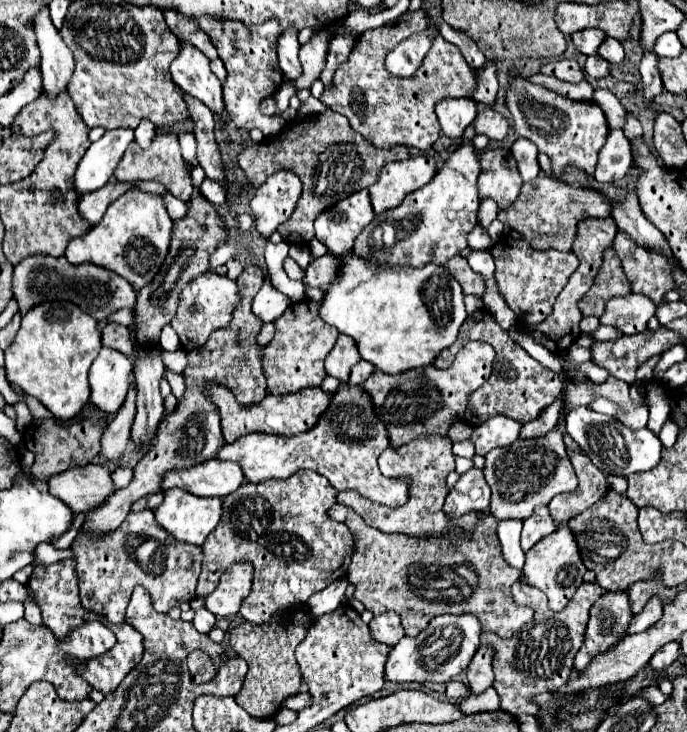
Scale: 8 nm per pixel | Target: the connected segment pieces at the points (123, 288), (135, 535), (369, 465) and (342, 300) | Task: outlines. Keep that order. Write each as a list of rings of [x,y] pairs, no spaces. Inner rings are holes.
[[[30,256],[14,266],[14,298],[20,304],[20,314],[24,316],[32,306],[50,302],[50,300],[68,300],[76,306],[80,306],[84,312],[88,312],[98,322],[106,322],[108,316],[122,308],[134,308],[136,306],[136,290],[116,272],[110,272],[96,264],[68,264],[64,256],[52,258],[52,256]]]
[[[152,510],[130,512],[126,520],[110,534],[94,536],[80,532],[72,542],[82,606],[104,616],[108,622],[124,622],[126,608],[134,586],[144,586],[152,596],[156,612],[168,612],[196,596],[196,580],[200,574],[200,546],[180,544],[154,520]]]
[[[342,384],[332,398],[330,408],[322,414],[318,424],[298,436],[274,436],[274,434],[246,434],[234,444],[224,444],[218,452],[220,460],[232,460],[242,468],[246,482],[264,482],[268,478],[288,478],[300,468],[320,472],[330,480],[336,490],[354,490],[360,496],[384,504],[402,506],[408,498],[406,480],[392,480],[382,476],[378,468],[378,456],[388,448],[388,434],[382,422],[378,422],[372,402],[362,386]]]
[[[356,256],[342,258],[342,272],[326,288],[326,296],[320,306],[320,316],[326,324],[332,324],[342,334],[354,338],[360,356],[386,374],[400,374],[412,368],[432,364],[436,356],[458,338],[458,330],[468,318],[462,286],[444,266],[426,264],[424,268],[416,270],[410,266],[366,264],[362,262],[362,258]]]

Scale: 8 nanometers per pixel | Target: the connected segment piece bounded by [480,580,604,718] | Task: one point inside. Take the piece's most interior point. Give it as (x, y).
(540, 657)

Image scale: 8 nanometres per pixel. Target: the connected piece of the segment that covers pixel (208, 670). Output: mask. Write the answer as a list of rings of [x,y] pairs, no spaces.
[[[194,650],[190,656],[188,656],[188,670],[190,670],[190,676],[196,684],[202,684],[202,682],[208,682],[214,678],[214,664],[212,660],[200,652],[200,650]]]

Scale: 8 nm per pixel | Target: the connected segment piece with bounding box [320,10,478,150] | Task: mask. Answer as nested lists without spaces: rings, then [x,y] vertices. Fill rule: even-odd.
[[[416,10],[408,12],[408,18],[388,22],[360,34],[348,60],[336,70],[332,86],[326,88],[320,98],[322,104],[344,114],[350,120],[350,126],[378,148],[406,144],[410,148],[428,150],[440,136],[440,124],[434,114],[436,102],[442,98],[470,98],[476,90],[476,70],[466,66],[458,46],[444,40],[442,34],[434,36],[434,44],[426,54],[426,60],[412,78],[398,80],[386,72],[384,56],[406,40],[406,36],[412,36],[422,28],[426,28],[426,12]]]

